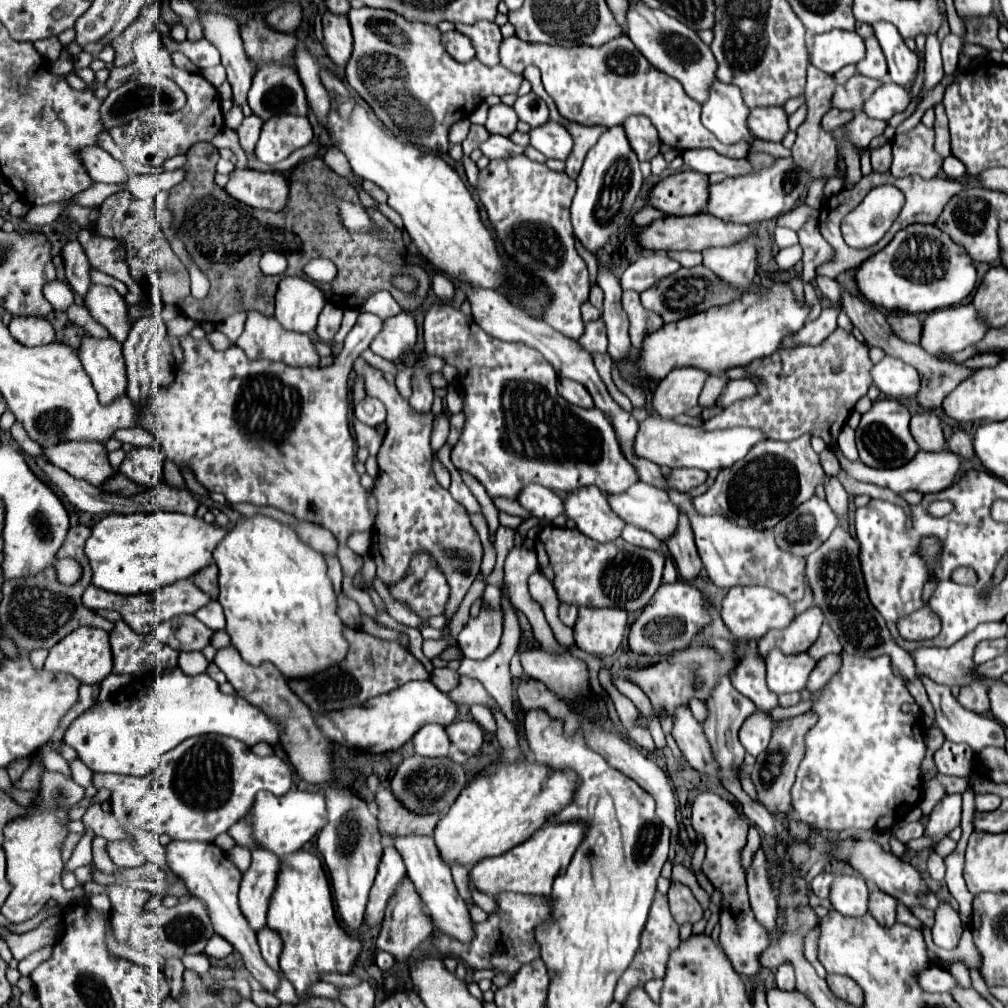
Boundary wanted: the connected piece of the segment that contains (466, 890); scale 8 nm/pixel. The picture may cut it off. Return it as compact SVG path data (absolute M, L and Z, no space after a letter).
M453 865L451 867L451 873L460 897L463 900L472 900L468 868L460 865Z

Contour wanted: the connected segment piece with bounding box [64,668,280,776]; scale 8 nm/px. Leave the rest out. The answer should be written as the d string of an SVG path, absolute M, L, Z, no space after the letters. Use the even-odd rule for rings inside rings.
M180 668L162 670L154 676L144 676L138 680L132 680L126 688L116 692L112 698L104 700L102 704L96 704L88 712L84 712L78 720L70 724L70 728L64 734L64 742L72 746L80 760L92 770L92 772L114 772L114 774L126 774L126 776L146 776L154 768L158 768L160 758L176 748L180 742L192 736L200 734L222 734L236 740L242 740L246 744L256 742L268 742L272 746L280 744L280 724L272 720L262 708L250 704L238 694L224 694L218 690L218 684L208 674L188 676Z

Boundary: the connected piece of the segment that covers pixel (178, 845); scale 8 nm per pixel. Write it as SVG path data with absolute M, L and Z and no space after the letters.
M172 840L166 846L166 860L170 870L184 882L188 894L192 898L198 898L206 904L210 922L214 926L214 932L220 934L224 940L228 940L234 950L240 952L244 966L252 972L252 976L270 992L276 990L280 976L274 976L274 970L262 960L256 932L250 932L250 926L246 924L246 918L242 916L238 908L238 888L242 882L242 872L232 864L228 854L218 848L214 842L180 842Z

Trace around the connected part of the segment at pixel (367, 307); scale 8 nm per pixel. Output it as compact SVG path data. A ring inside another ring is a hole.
M376 292L376 294L372 294L372 296L364 302L364 306L360 308L360 312L372 312L372 314L376 314L376 316L380 316L380 318L396 316L400 310L402 310L400 304L392 298L390 292Z

